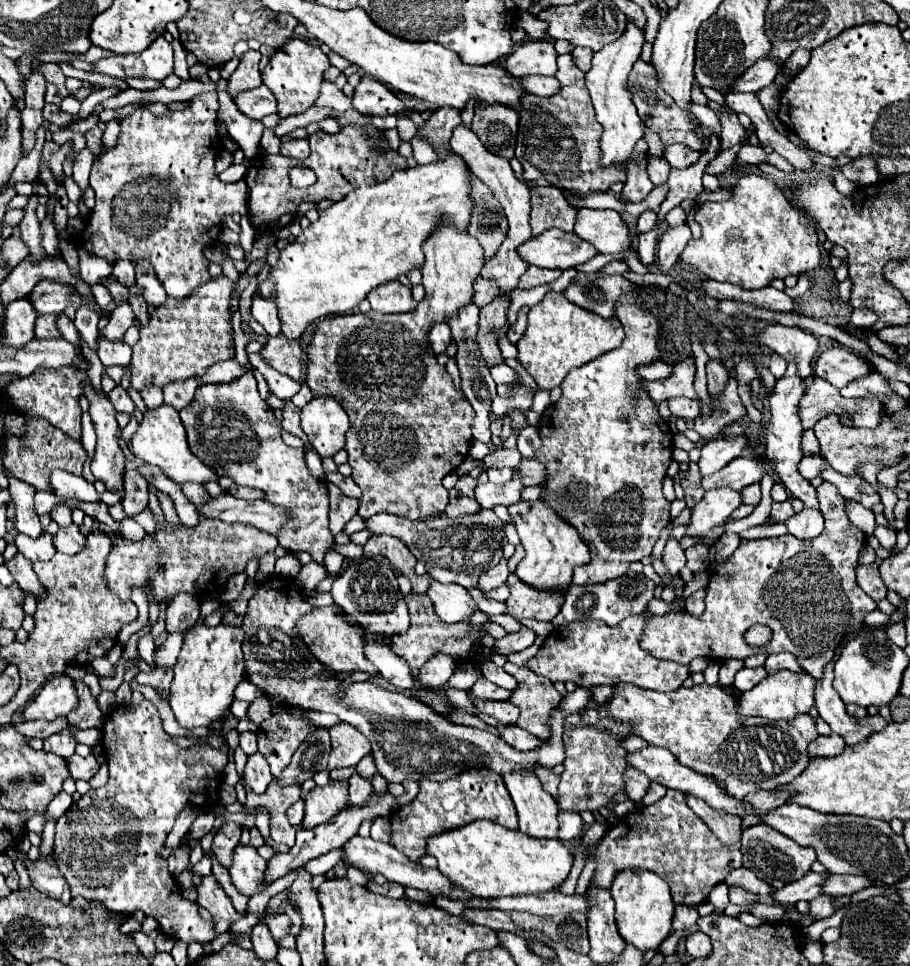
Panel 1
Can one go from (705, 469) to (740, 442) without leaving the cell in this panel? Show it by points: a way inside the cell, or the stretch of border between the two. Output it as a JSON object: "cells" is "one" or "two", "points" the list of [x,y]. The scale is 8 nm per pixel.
{"cells":"one","points":[[722,457]]}

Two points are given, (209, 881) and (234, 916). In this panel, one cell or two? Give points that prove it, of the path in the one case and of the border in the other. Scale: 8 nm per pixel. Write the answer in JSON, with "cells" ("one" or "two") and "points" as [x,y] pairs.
{"cells":"one","points":[[211,898]]}

